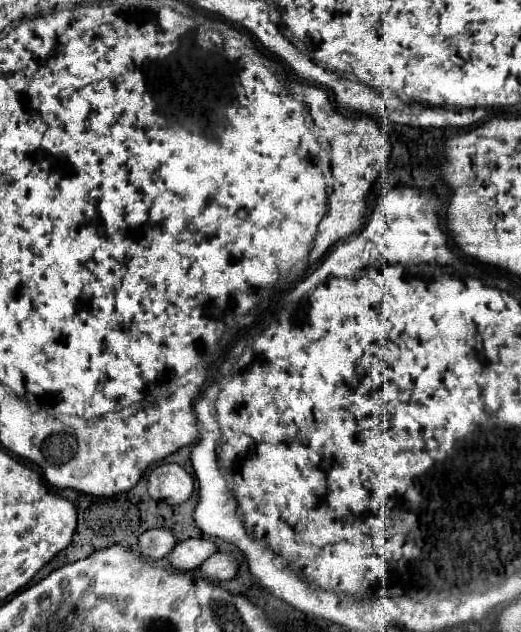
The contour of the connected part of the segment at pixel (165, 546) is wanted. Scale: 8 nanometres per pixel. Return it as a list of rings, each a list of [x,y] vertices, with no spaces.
[[[150,529],[140,535],[140,549],[150,559],[166,557],[176,545],[176,537],[170,529]]]

